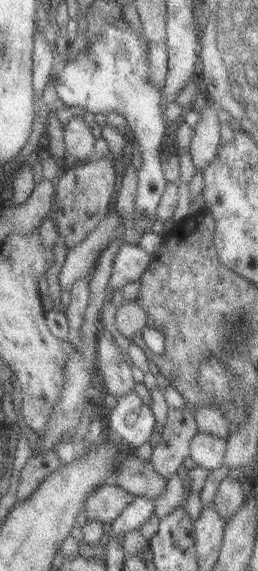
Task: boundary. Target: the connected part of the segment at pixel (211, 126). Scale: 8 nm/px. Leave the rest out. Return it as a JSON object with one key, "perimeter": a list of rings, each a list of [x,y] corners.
{"perimeter":[[[211,103],[200,111],[200,120],[194,127],[193,135],[187,150],[196,170],[205,169],[215,157],[219,147],[219,128],[217,110]]]}

